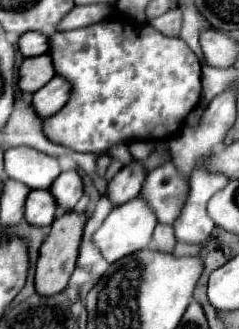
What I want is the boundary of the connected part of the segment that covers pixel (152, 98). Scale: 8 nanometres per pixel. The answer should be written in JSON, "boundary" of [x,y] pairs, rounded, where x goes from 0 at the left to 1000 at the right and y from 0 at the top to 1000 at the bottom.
{"boundary":[[[418,64],[418,70],[393,70],[393,76],[368,76],[368,82],[343,82],[343,88],[310,88],[310,94],[234,94],[209,106],[209,167],[226,179],[226,210],[234,210],[234,228],[268,234],[268,240],[293,240],[301,252],[301,295],[293,307],[218,356],[201,356],[184,368],[184,404],[192,416],[218,429],[218,435],[243,435],[243,441],[268,441],[301,459],[326,459],[326,465],[435,465],[452,459],[469,441],[494,441],[494,435],[536,435],[536,429],[569,429],[569,422],[695,422],[703,410],[720,416],[770,356],[820,325],[828,301],[837,301],[837,277],[845,277],[845,258],[837,258],[837,191],[820,179],[820,167],[803,161],[803,149],[753,119],[753,112],[695,112],[678,100],[661,100],[653,88],[603,76],[603,82],[561,82],[552,70],[536,64]]]}

